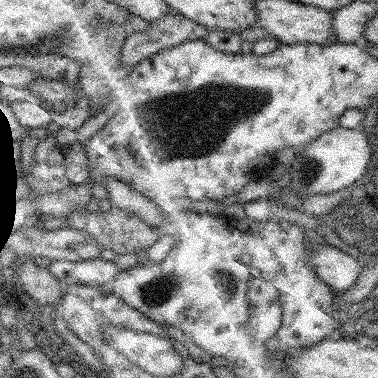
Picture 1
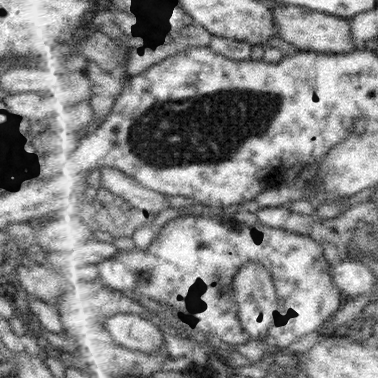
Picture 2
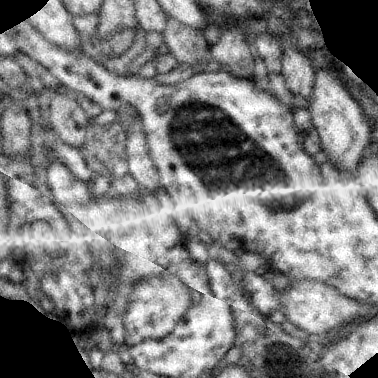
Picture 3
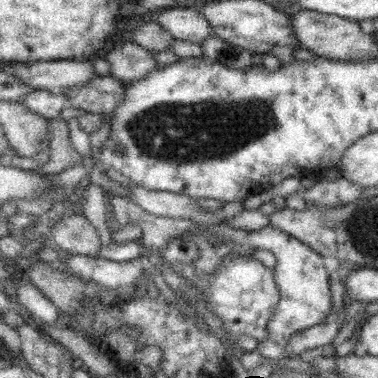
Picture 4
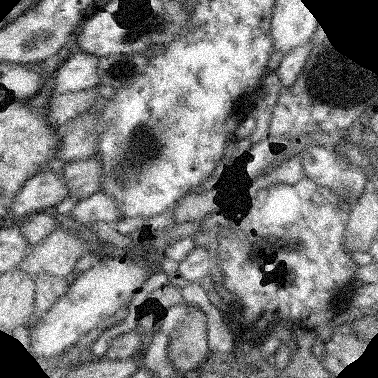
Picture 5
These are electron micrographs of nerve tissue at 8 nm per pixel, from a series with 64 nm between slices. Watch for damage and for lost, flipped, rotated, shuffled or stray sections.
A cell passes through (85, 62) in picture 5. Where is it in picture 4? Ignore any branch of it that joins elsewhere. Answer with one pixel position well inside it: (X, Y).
(183, 25)

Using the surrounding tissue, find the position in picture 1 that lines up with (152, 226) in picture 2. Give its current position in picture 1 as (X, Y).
(165, 242)

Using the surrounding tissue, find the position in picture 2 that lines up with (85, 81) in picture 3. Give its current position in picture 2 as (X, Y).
(55, 199)

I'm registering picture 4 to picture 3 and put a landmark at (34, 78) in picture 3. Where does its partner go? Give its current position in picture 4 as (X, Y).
(17, 233)

